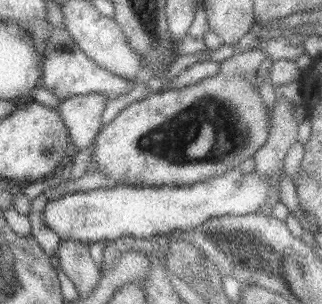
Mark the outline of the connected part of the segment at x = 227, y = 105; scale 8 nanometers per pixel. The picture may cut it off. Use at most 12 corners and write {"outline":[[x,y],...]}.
{"outline":[[249,76],[150,93],[97,132],[116,185],[220,176],[267,139]]}

